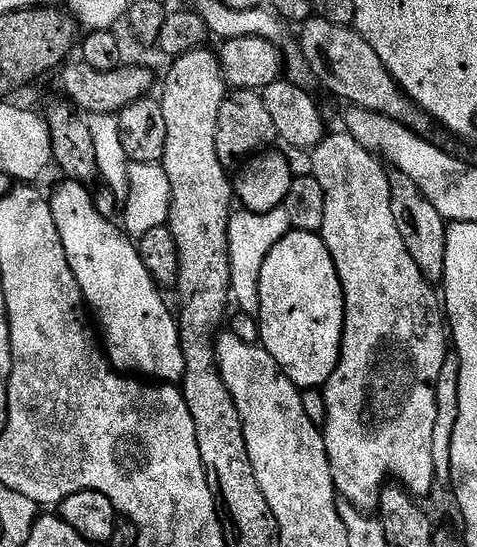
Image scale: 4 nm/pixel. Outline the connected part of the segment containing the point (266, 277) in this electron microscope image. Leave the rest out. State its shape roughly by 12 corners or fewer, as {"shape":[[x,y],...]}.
{"shape":[[319,233],[265,255],[259,344],[300,390],[327,384],[345,299]]}

